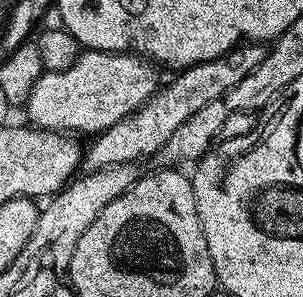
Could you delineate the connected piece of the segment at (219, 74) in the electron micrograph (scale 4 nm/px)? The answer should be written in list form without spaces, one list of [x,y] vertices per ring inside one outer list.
[[[247,42],[235,46],[229,52],[217,56],[213,60],[205,60],[196,66],[188,66],[180,69],[179,74],[171,83],[160,85],[155,95],[141,108],[137,108],[125,120],[117,120],[113,128],[102,130],[100,134],[94,135],[91,147],[84,149],[81,154],[81,166],[84,171],[104,170],[117,164],[139,164],[142,158],[151,158],[160,153],[163,145],[193,116],[195,112],[205,108],[205,104],[213,104],[225,92],[237,88],[261,60],[265,60],[268,47],[258,42]]]

